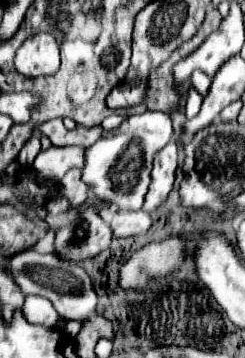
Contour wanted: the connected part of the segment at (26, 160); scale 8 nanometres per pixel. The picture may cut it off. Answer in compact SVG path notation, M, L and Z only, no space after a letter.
M35 134L22 147L18 154L18 162L21 166L31 166L35 157L40 151L40 137Z

